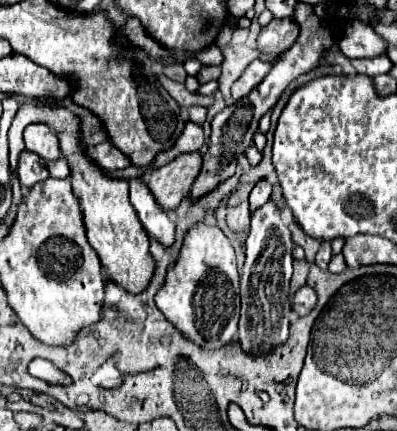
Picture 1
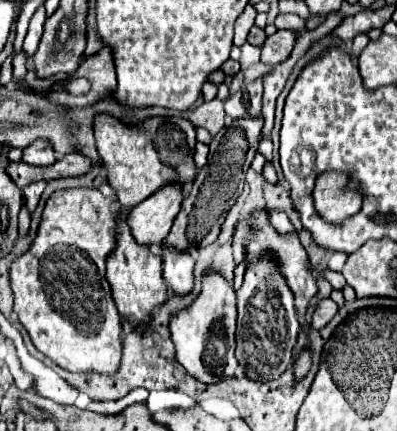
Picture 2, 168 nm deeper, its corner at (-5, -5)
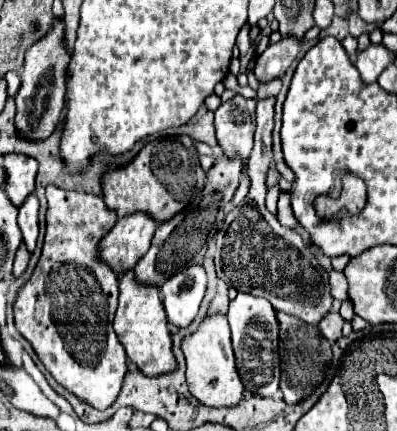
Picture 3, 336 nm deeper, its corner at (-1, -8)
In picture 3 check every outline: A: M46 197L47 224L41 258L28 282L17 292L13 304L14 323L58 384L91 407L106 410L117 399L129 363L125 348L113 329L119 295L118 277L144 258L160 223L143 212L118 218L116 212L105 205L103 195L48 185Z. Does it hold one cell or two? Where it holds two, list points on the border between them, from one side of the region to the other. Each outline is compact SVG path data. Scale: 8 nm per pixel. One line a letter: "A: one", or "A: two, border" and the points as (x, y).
A: two, border (118, 218), (100, 240), (97, 254), (119, 275)

